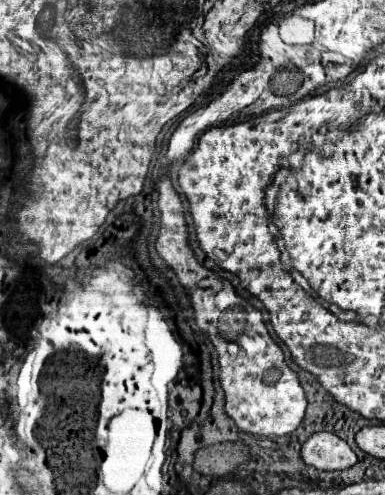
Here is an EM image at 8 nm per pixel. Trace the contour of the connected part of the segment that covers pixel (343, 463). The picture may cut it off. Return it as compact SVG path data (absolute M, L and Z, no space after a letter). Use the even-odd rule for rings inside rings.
M314 433L310 435L300 449L300 457L306 465L312 465L322 471L342 471L356 465L358 457L346 441L336 433Z

